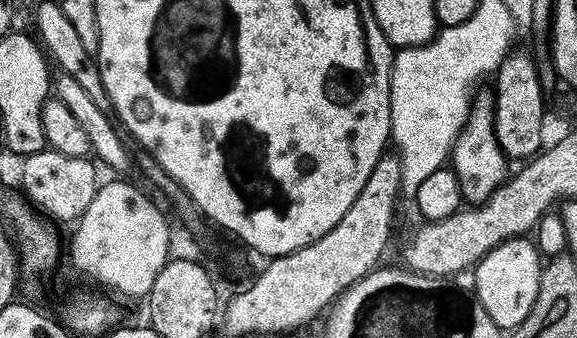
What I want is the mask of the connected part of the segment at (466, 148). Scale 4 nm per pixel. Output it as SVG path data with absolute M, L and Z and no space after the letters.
M477 93L471 99L468 121L460 130L450 155L450 168L458 176L460 196L465 203L485 202L509 177L509 159L495 138L495 97L491 93Z

